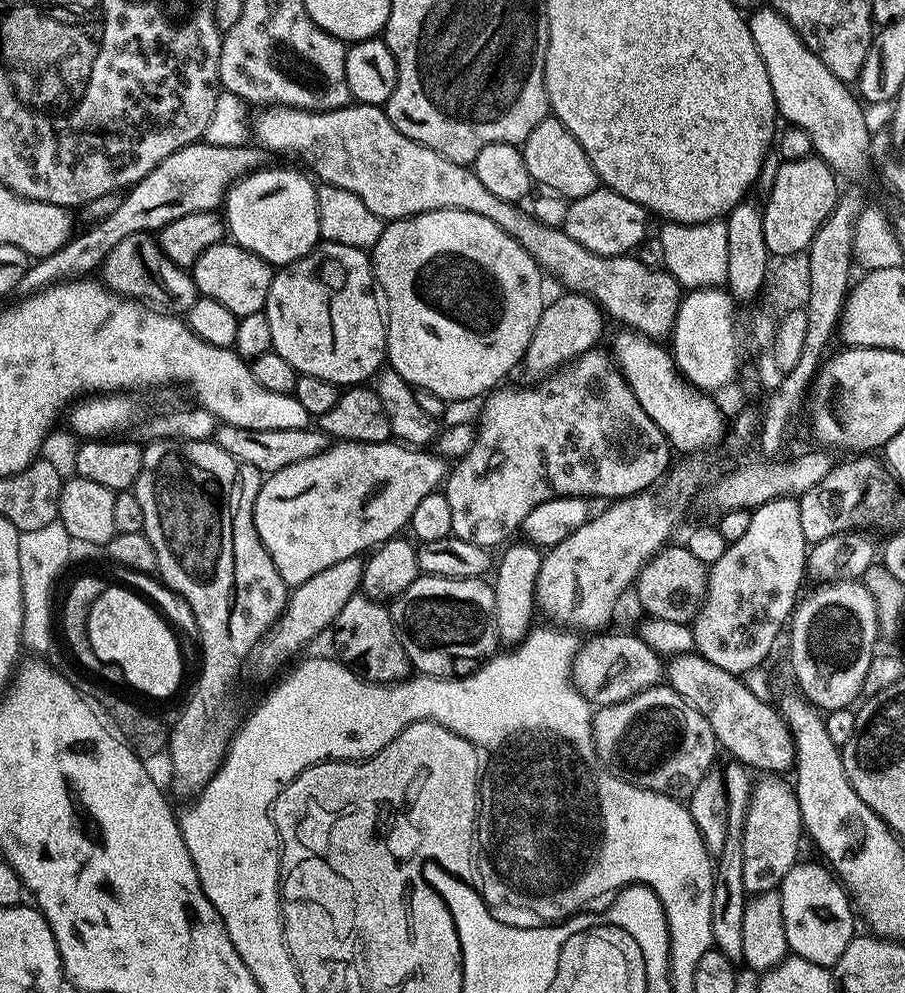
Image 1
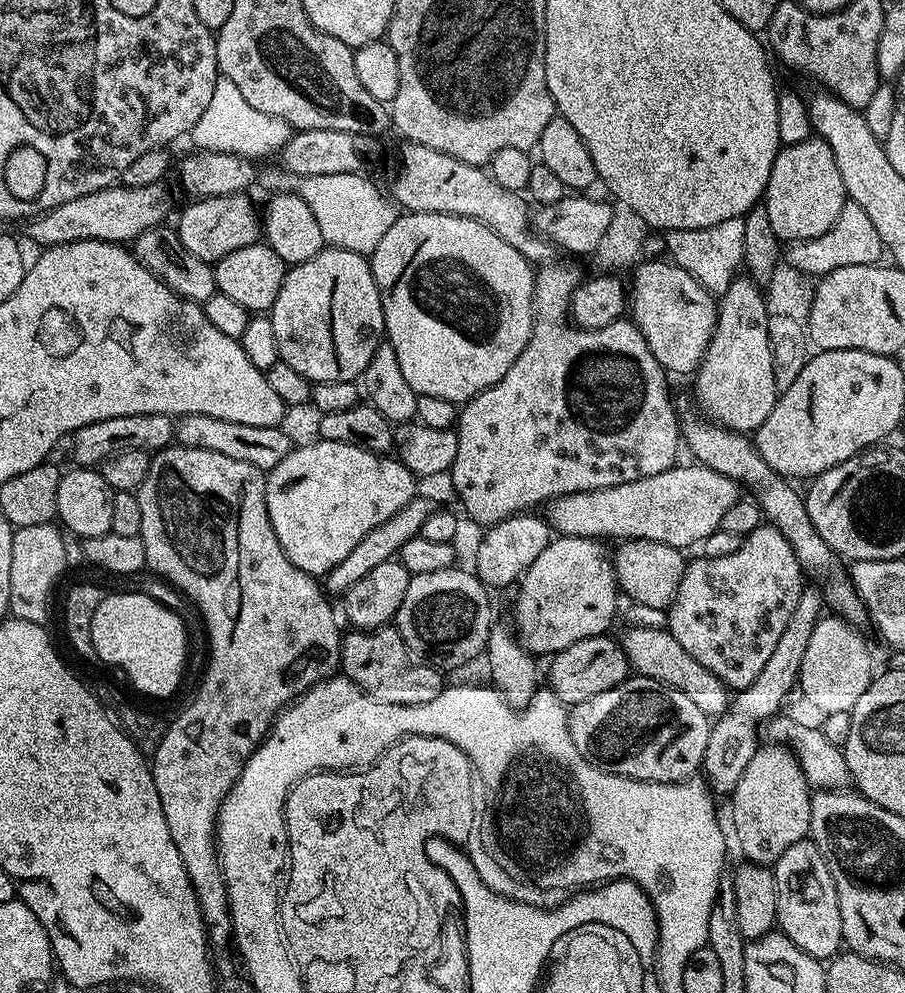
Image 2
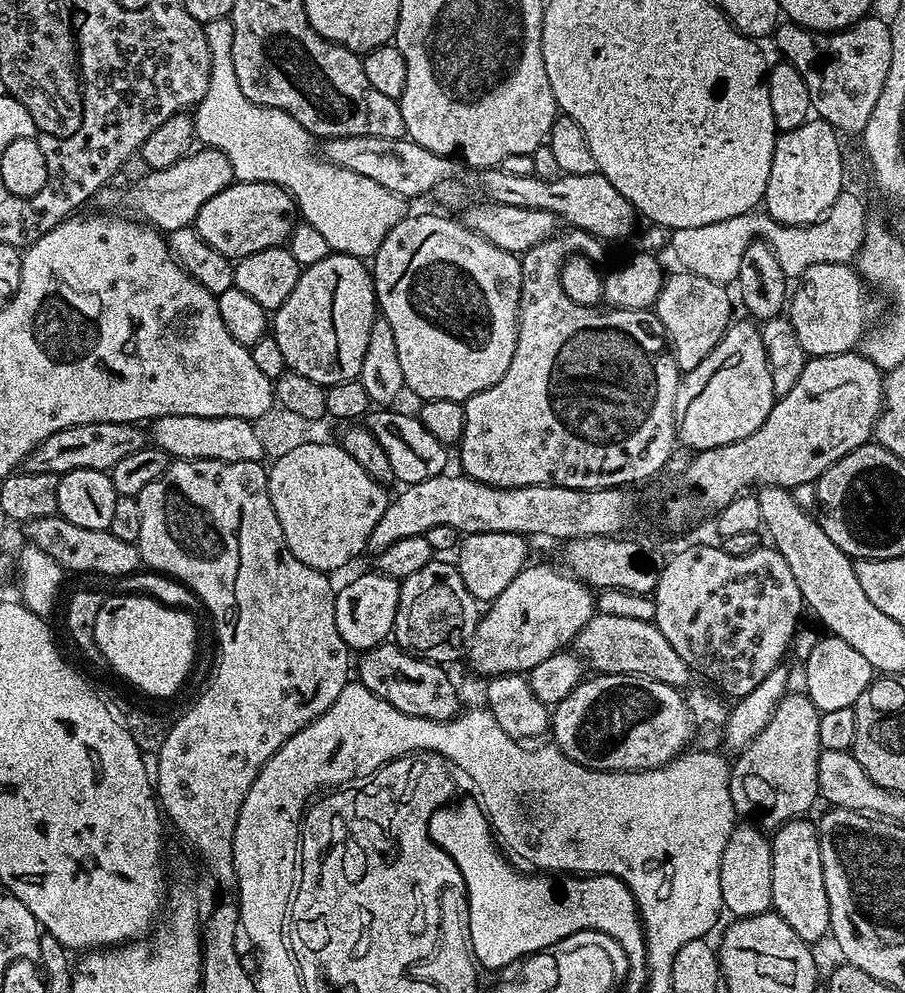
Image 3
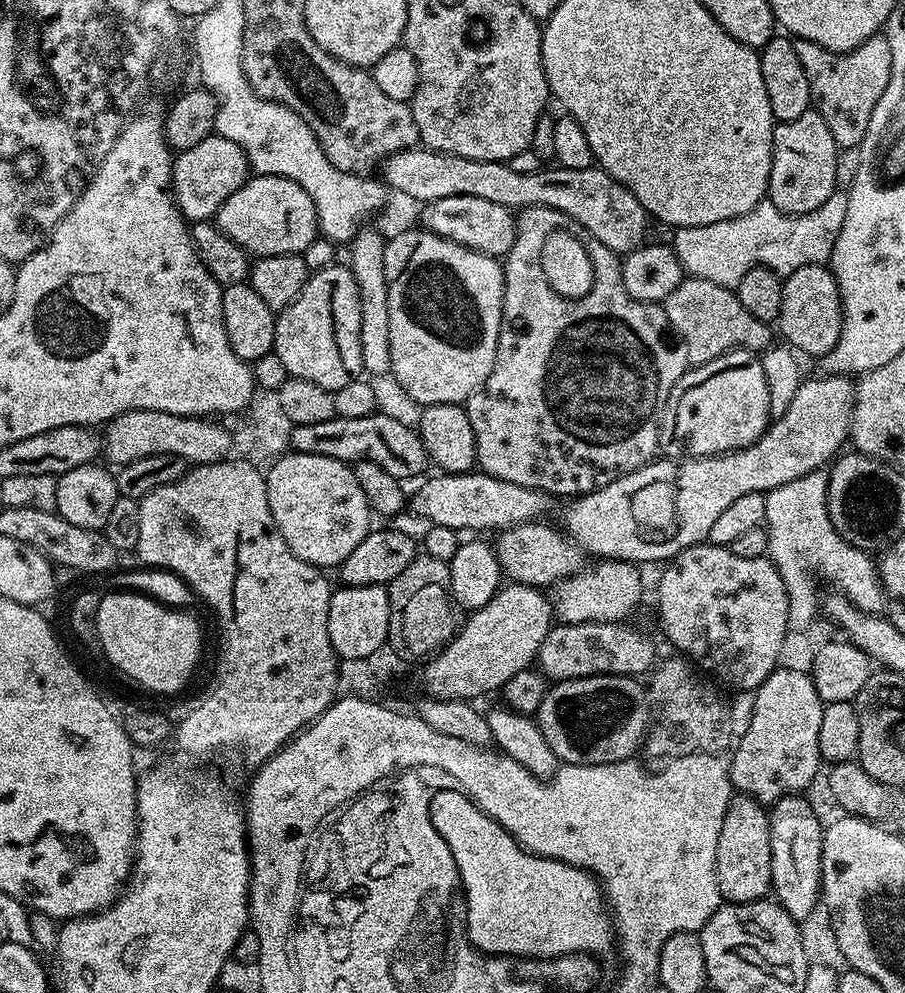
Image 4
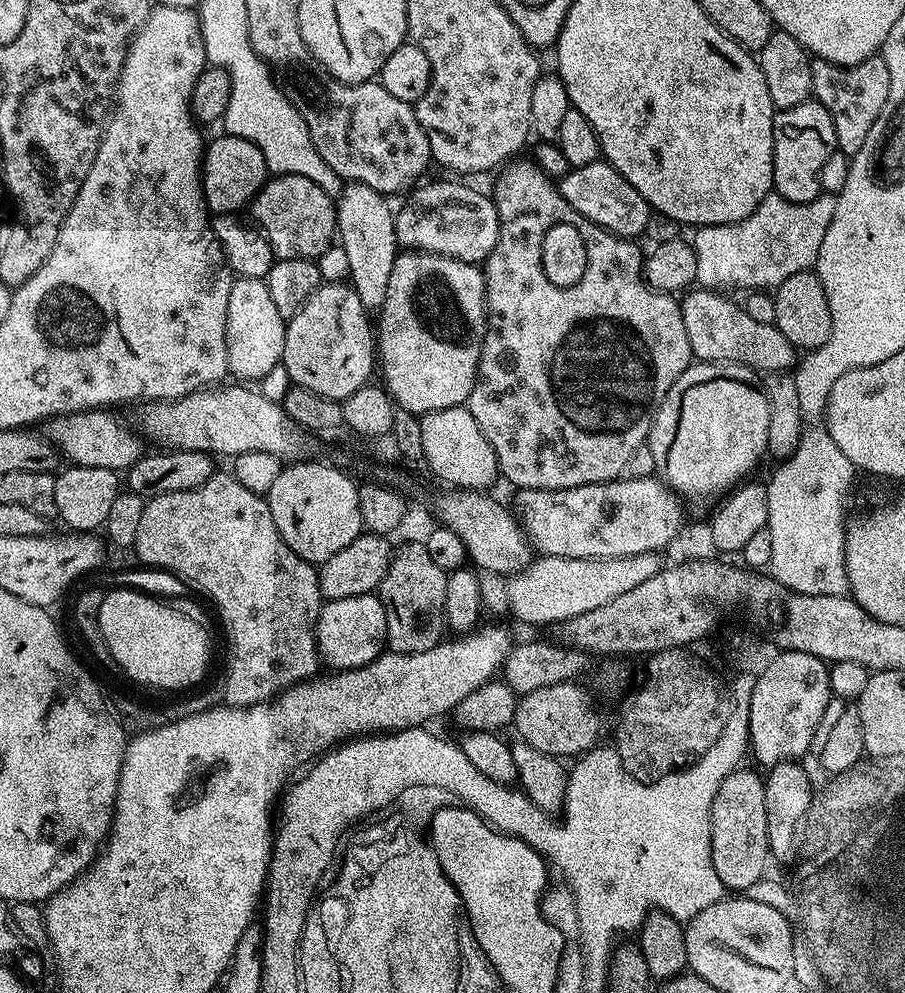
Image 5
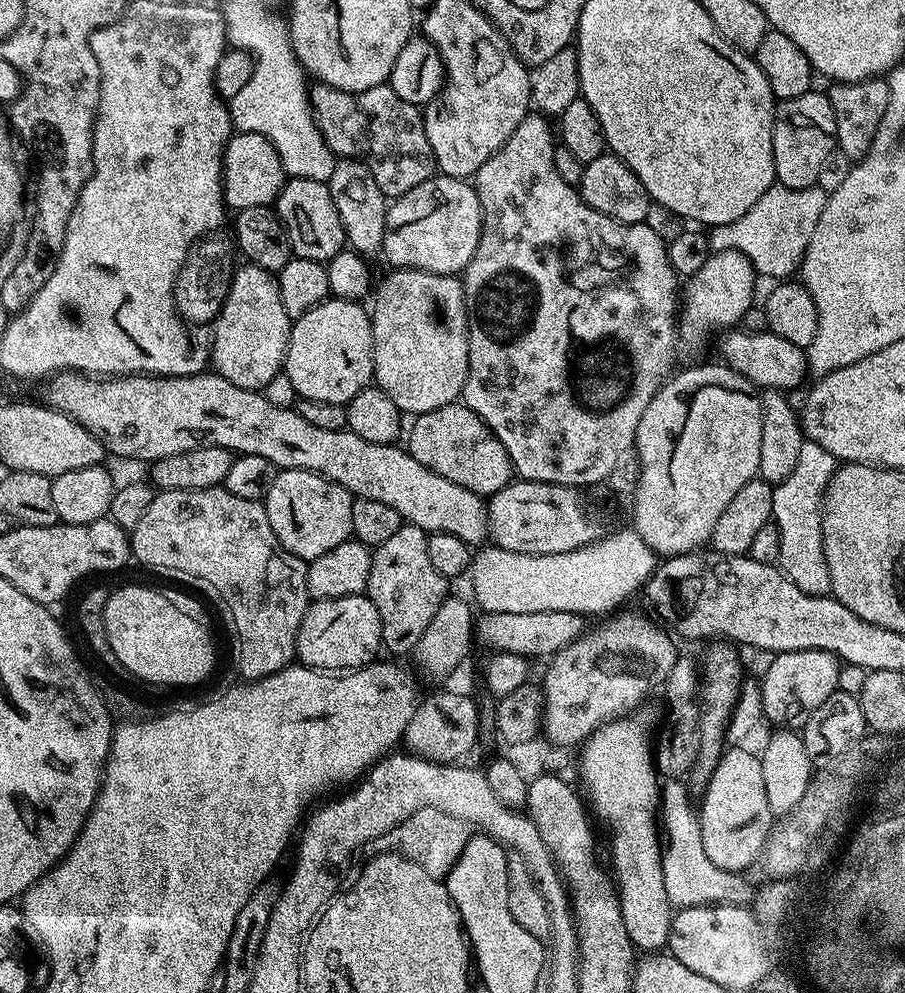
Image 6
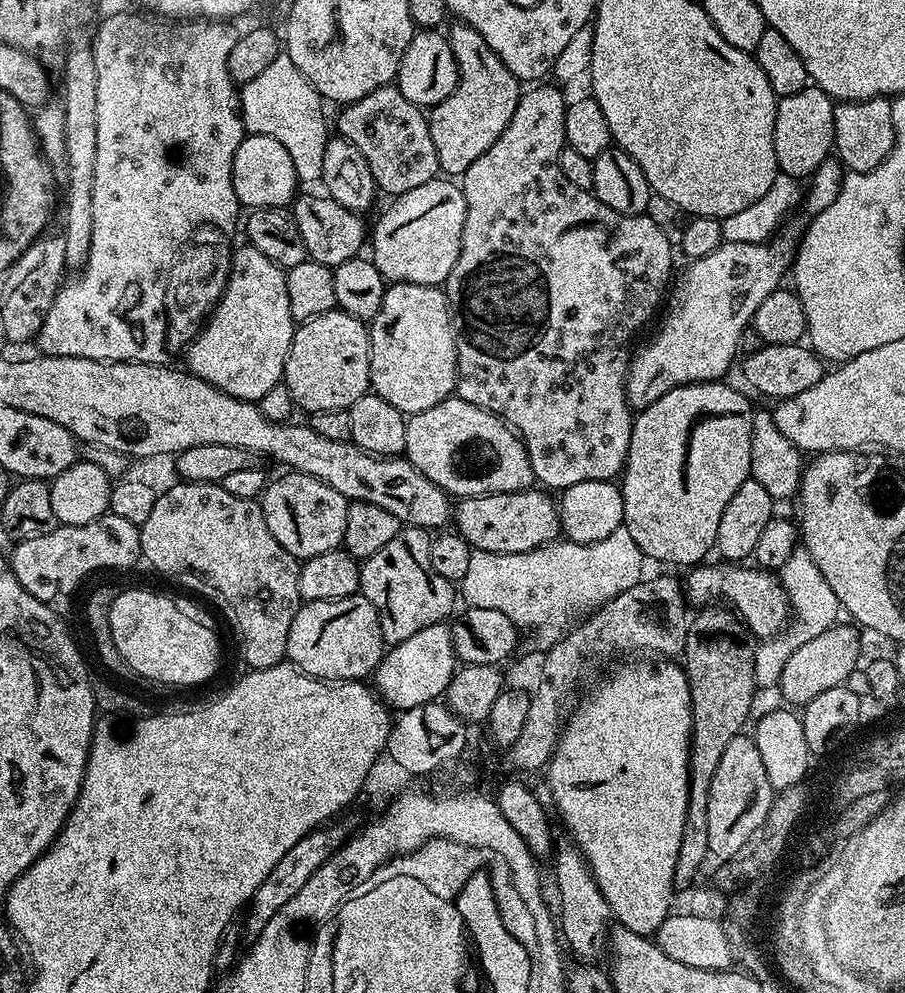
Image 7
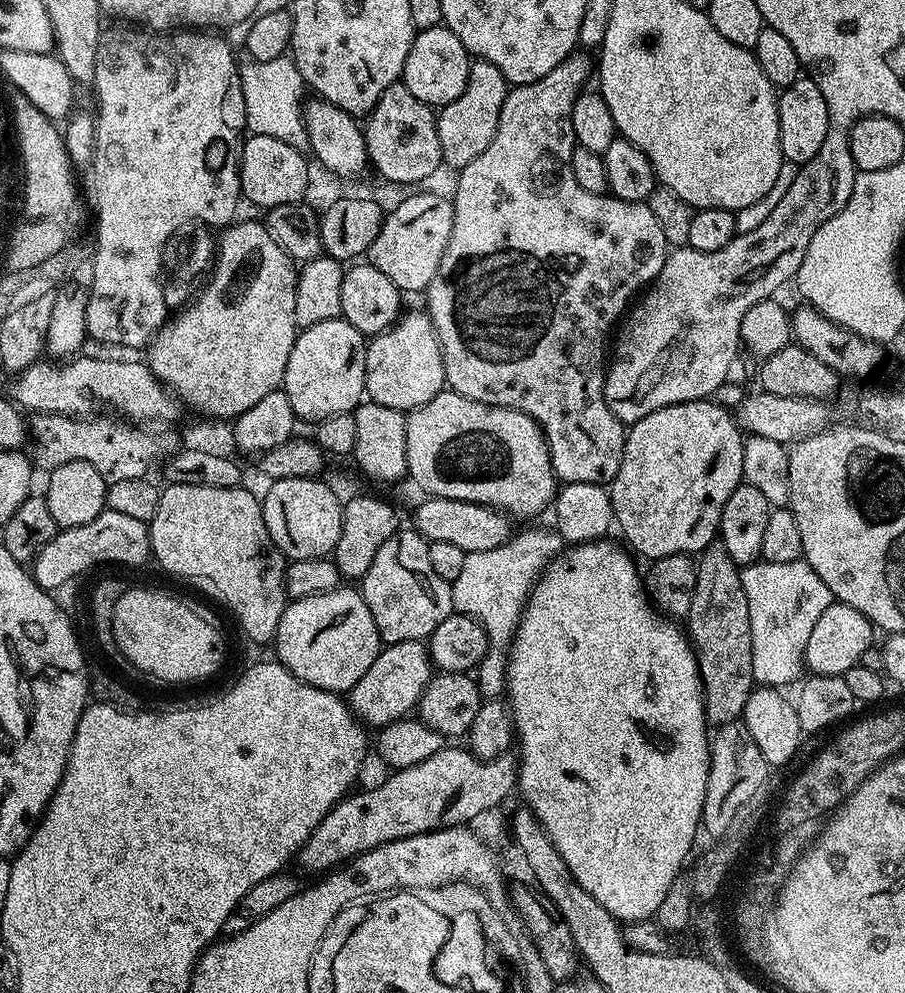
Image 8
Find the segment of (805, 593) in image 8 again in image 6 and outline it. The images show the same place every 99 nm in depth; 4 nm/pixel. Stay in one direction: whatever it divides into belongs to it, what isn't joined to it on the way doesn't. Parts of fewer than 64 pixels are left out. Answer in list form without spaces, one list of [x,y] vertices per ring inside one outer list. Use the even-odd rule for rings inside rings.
[[[805,439],[798,454],[798,466],[772,489],[772,520],[780,535],[778,567],[784,575],[811,596],[826,596],[832,591],[830,570],[824,553],[824,492],[836,473],[838,461],[825,448]]]

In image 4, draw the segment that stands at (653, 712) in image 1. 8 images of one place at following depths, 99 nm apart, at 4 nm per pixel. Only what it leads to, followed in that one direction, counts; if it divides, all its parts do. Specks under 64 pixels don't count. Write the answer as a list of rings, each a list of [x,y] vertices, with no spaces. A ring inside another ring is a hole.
[[[591,676],[553,683],[534,719],[557,761],[587,766],[633,759],[654,723],[653,701],[640,683],[634,676]]]

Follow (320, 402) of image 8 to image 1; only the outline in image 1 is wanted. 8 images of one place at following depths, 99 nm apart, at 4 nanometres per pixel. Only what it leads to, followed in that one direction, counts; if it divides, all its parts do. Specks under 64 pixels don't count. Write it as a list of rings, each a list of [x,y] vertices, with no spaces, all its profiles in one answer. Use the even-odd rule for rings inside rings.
[[[324,242],[313,248],[312,253],[308,256],[304,256],[301,260],[296,260],[292,264],[283,265],[283,267],[273,275],[270,294],[266,298],[266,306],[263,311],[270,322],[272,351],[282,354],[282,358],[286,358],[286,362],[290,362],[290,366],[294,366],[297,373],[313,376],[314,378],[326,378],[326,382],[334,382],[341,386],[360,386],[365,382],[371,381],[373,377],[381,371],[382,365],[385,363],[388,350],[386,316],[382,311],[381,301],[378,299],[377,293],[374,291],[372,262],[369,253],[365,251],[365,249]]]

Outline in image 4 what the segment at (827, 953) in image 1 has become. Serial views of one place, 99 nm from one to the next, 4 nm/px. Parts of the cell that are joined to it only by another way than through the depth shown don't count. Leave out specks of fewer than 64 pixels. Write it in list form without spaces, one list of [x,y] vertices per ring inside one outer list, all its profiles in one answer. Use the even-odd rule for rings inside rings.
[[[803,795],[785,796],[783,800],[771,805],[768,821],[770,822],[770,854],[772,855],[772,892],[775,899],[801,922],[817,901],[821,899],[820,863],[822,862],[822,842],[825,825],[820,824],[820,816],[812,809]]]

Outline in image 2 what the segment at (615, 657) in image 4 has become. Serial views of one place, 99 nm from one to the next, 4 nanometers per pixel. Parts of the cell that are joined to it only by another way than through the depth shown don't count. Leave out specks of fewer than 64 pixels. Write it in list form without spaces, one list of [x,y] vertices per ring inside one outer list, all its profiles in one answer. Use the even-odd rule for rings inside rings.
[[[629,627],[627,631],[628,633],[622,637],[622,643],[633,673],[654,678],[674,690],[682,690],[682,694],[686,694],[686,698],[690,698],[690,702],[694,702],[694,706],[698,706],[698,710],[702,710],[710,718],[721,716],[728,710],[729,689],[710,670],[702,666],[701,662],[696,662],[671,635],[667,627]]]

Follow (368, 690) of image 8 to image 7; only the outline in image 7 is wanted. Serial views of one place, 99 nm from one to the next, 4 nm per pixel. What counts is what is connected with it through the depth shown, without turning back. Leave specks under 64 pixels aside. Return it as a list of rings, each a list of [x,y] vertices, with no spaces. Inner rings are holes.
[[[441,622],[426,626],[426,630],[418,630],[418,634],[414,634],[414,638],[406,638],[406,642],[391,645],[375,670],[374,688],[389,709],[417,708],[439,701],[443,697],[457,667],[451,627]]]

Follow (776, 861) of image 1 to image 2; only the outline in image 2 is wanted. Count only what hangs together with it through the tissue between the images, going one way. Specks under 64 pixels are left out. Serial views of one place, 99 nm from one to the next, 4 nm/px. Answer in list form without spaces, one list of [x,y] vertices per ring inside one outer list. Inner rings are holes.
[[[775,742],[767,746],[757,748],[754,758],[750,758],[746,770],[742,770],[742,778],[738,778],[738,786],[734,786],[734,790],[730,793],[730,800],[732,800],[732,828],[736,831],[736,840],[740,843],[743,859],[753,864],[772,866],[778,858],[782,858],[782,854],[786,854],[790,846],[794,846],[809,835],[812,827],[810,818],[812,798],[808,779],[804,776],[791,748]]]

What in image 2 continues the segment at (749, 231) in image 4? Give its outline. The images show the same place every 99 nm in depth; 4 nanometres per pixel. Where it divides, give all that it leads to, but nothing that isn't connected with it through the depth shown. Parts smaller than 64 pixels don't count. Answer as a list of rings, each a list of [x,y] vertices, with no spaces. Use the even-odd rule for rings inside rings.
[[[846,202],[842,206],[842,214],[838,214],[834,226],[830,226],[826,234],[809,240],[791,241],[786,248],[786,261],[811,278],[819,278],[842,266],[877,263],[881,259],[880,252],[882,256],[878,230],[874,230],[874,222],[866,218],[866,210],[862,210],[862,206]],[[730,218],[709,228],[678,230],[667,233],[667,255],[671,263],[693,276],[707,292],[719,298],[738,275],[743,257],[743,226],[741,218]]]

